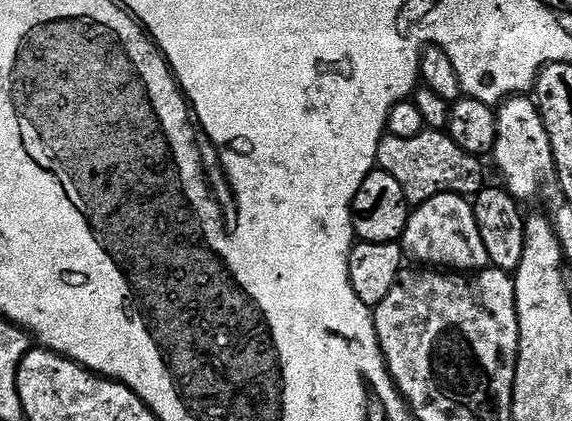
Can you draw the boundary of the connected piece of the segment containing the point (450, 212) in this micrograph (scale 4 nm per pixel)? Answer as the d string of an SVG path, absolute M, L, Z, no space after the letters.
M437 195L428 201L417 204L410 212L410 220L400 240L402 250L415 259L415 264L430 269L449 269L454 273L477 273L490 267L488 249L484 249L484 237L480 237L480 225L476 221L474 204L469 198L460 195Z

